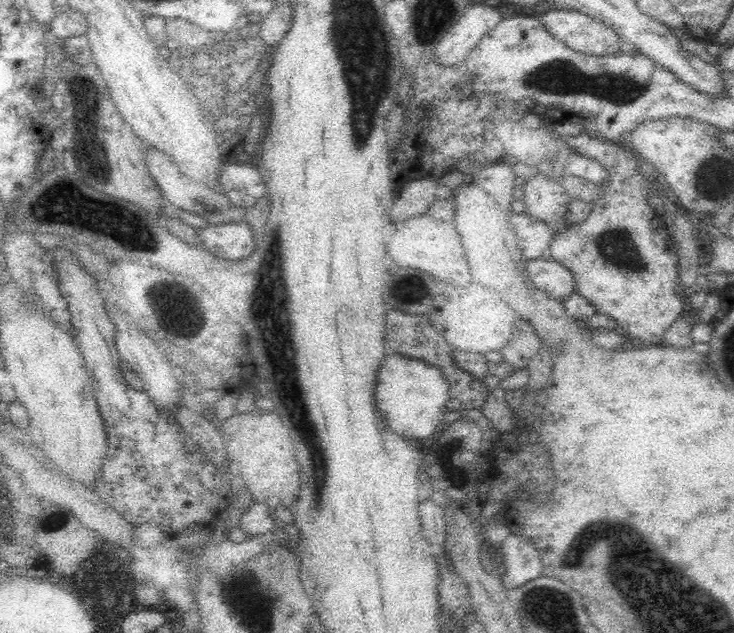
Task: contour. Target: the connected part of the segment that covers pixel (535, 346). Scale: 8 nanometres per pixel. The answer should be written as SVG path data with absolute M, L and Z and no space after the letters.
M518 318L514 323L515 331L508 344L502 348L504 360L518 368L530 367L533 356L541 349L541 340L526 319Z

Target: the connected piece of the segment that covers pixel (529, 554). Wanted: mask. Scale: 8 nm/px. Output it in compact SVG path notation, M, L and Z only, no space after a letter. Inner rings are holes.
M510 534L492 554L495 561L504 565L501 581L507 589L522 586L525 582L543 575L541 551L525 537Z

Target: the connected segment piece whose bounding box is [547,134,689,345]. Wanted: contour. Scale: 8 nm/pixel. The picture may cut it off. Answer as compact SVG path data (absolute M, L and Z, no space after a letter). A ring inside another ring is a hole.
M586 134L573 142L580 151L604 167L608 180L596 183L599 198L590 202L591 215L586 221L568 225L564 230L555 232L547 257L570 270L579 295L596 308L597 326L605 322L622 332L632 344L662 344L666 330L687 307L681 287L687 282L689 263L686 253L673 248L668 218L656 207L657 202L666 197L665 188L626 145Z

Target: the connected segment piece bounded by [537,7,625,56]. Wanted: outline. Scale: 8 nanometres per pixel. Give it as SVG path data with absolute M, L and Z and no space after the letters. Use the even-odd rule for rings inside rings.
M561 8L564 10L550 10L537 16L544 28L568 48L584 54L612 56L625 47L619 36L603 22L580 11Z

